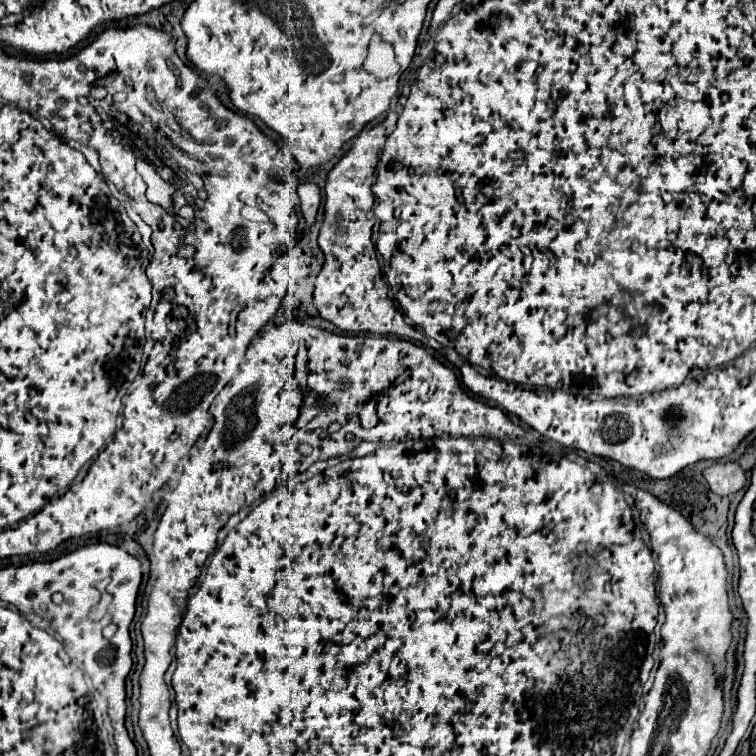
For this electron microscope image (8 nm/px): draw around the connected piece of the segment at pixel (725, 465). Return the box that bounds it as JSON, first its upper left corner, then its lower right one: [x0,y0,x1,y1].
[703,462,745,496]

